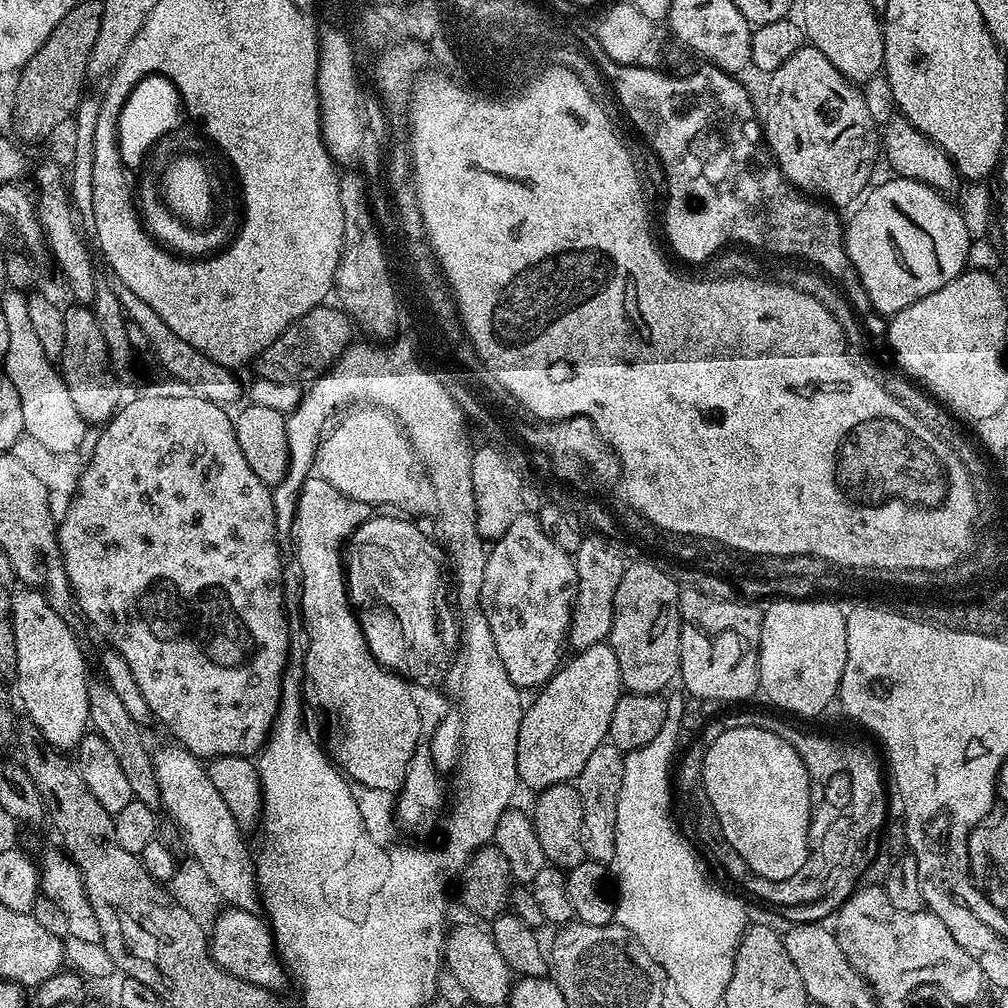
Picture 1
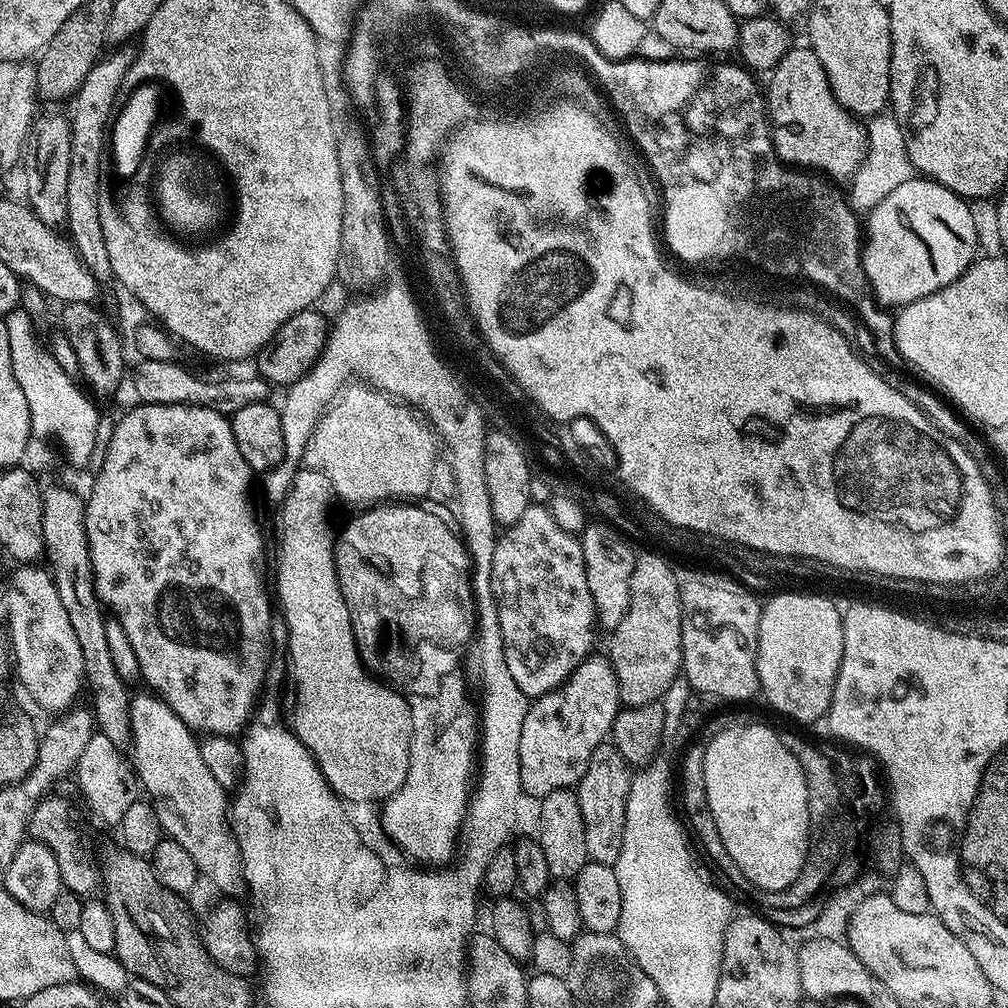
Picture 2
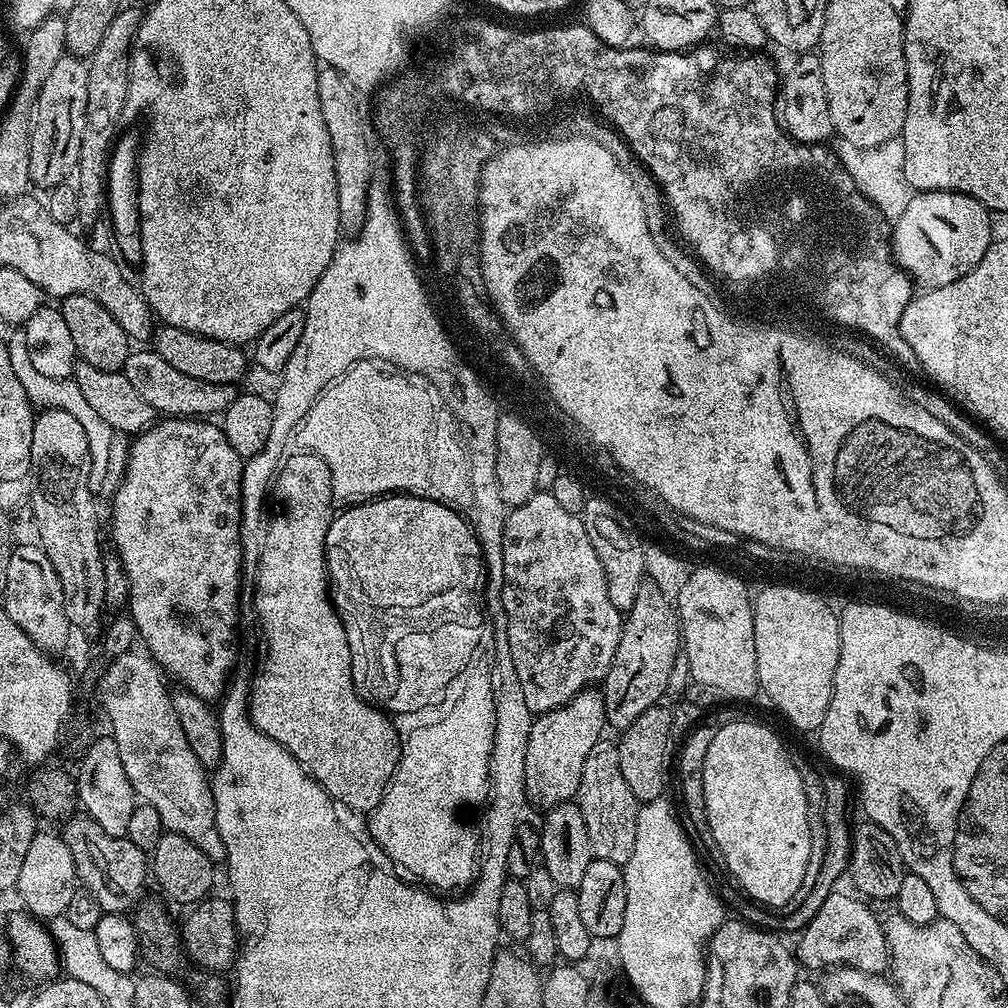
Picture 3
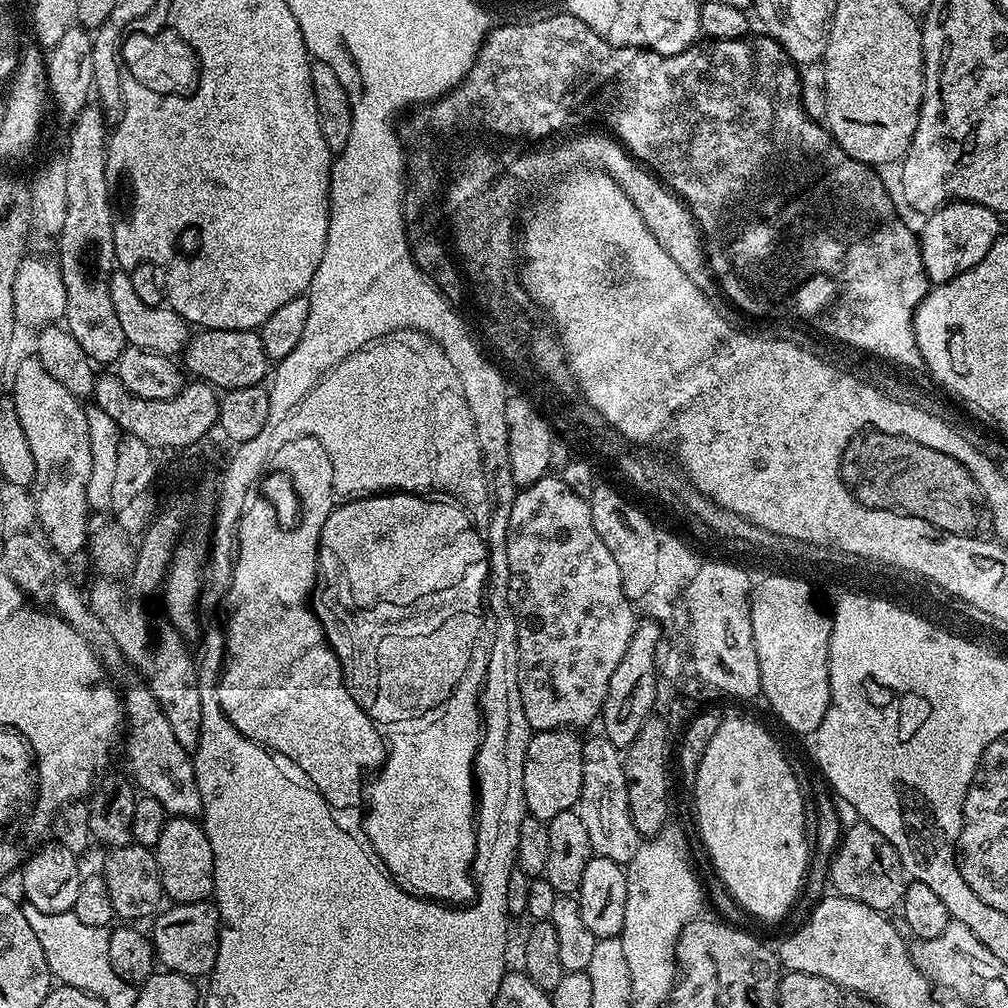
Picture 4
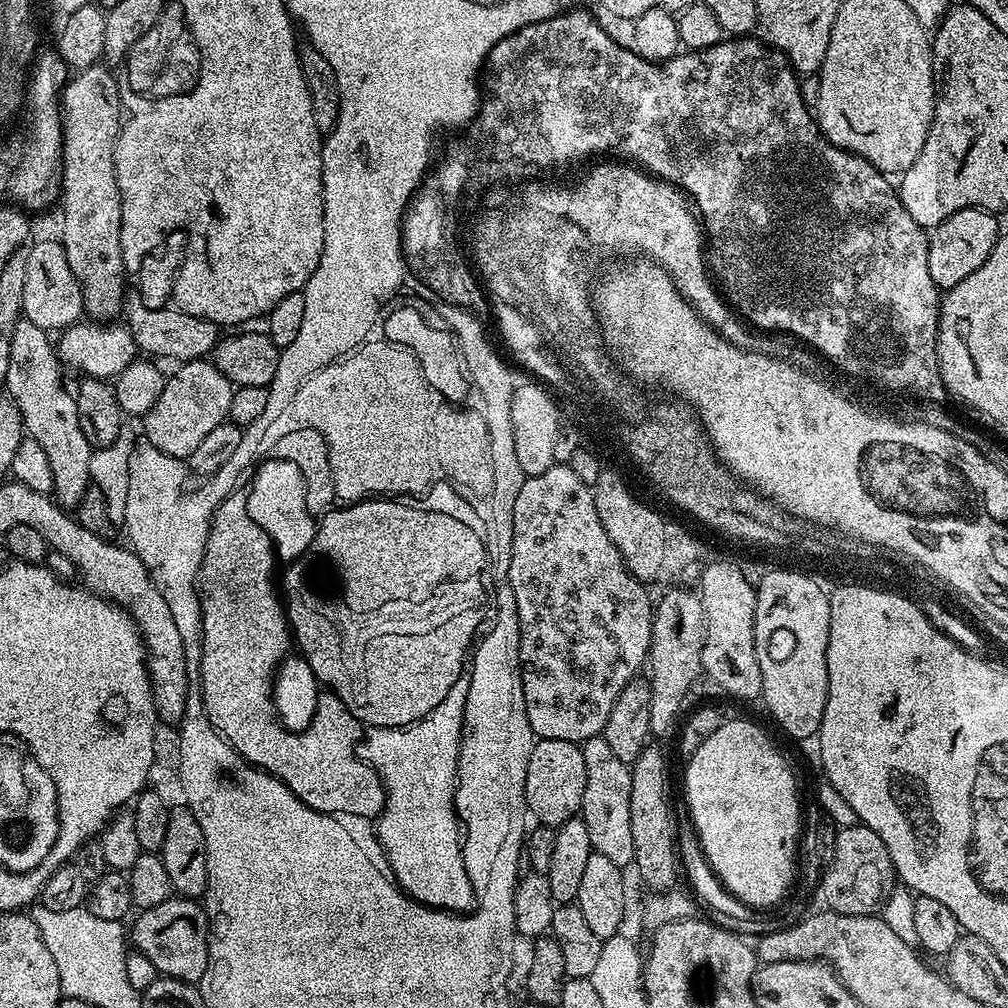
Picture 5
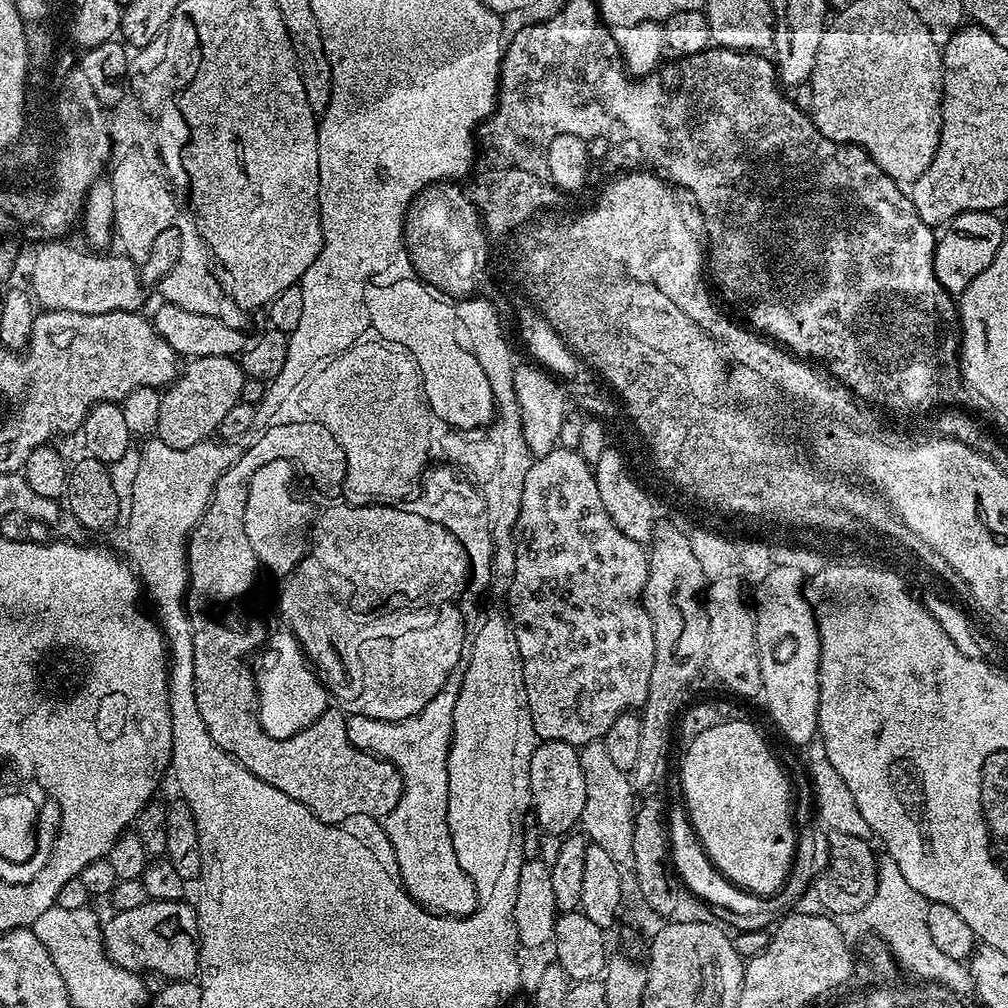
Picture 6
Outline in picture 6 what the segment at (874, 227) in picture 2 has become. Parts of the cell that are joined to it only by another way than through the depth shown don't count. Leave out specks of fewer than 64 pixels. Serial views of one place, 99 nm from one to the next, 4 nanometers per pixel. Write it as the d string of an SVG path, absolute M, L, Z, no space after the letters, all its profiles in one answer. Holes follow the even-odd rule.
M963 212L948 221L946 227L939 233L934 250L934 274L938 282L950 294L959 294L994 262L998 254L998 246L1006 239L1004 224L999 215L991 212ZM945 231L945 232L944 232ZM944 232L944 233L943 233Z

